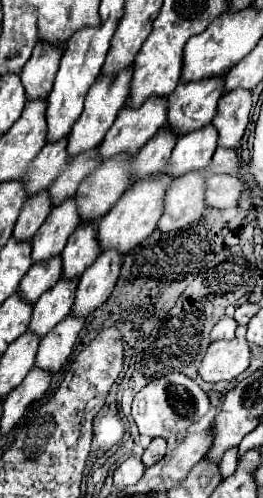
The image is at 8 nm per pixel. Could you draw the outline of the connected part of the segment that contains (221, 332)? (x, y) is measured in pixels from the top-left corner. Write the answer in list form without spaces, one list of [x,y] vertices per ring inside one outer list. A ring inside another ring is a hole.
[[[223,317],[213,329],[211,329],[211,341],[219,341],[219,339],[231,339],[235,335],[235,329],[237,329],[237,323],[235,319],[229,319],[229,317]]]

